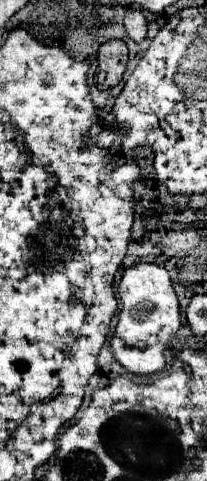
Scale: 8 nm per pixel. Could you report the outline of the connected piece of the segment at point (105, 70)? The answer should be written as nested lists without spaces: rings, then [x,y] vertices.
[[[120,39],[100,45],[98,51],[98,89],[112,89],[120,83],[128,65],[128,49]]]

